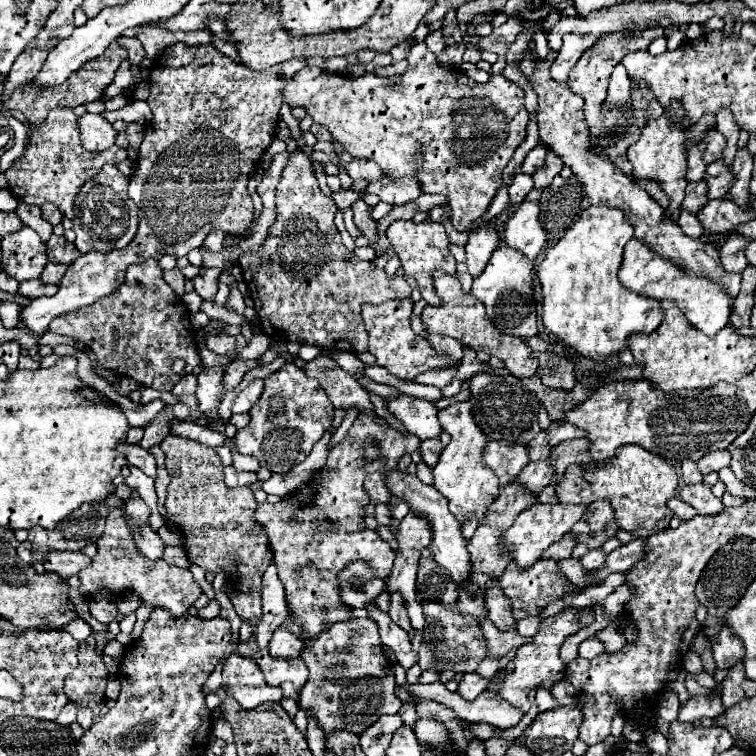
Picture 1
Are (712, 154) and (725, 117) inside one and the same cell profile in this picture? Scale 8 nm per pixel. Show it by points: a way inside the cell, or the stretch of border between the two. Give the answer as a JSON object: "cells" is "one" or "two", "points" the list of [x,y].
{"cells":"two","points":[[716,130],[719,131],[719,133],[722,133],[724,135],[724,138],[727,138],[727,146],[723,151],[722,160]]}

